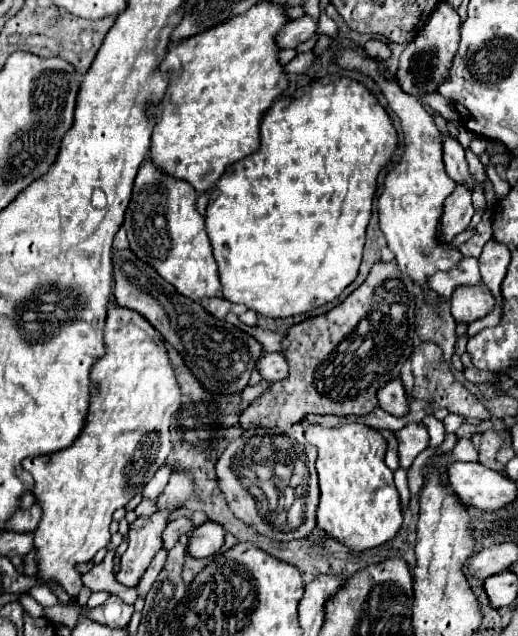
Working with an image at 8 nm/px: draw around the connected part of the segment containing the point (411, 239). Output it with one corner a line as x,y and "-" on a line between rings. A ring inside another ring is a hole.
336,49
334,51
334,63
342,69
360,71
368,75
382,91
382,95
388,101
388,107
398,115
402,123
404,133
404,153
398,165
394,165
392,171
388,171
384,179
384,191
378,199
378,213
380,213
380,229
386,235
390,251
396,255
398,267
408,273
420,287
424,289
424,295
428,299
438,299
434,291
428,289
426,279
430,273
452,269
462,255
458,249
450,249
448,245
442,245
438,241
438,221
442,215
444,199
454,191
454,183
450,183
450,177
444,171
442,161
442,135
434,125
432,115
424,109
424,103
416,97
406,95
398,83
390,81
386,73
380,69
380,63
364,53
358,53
354,49

